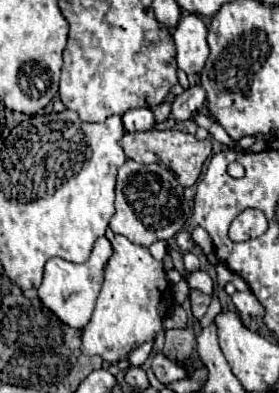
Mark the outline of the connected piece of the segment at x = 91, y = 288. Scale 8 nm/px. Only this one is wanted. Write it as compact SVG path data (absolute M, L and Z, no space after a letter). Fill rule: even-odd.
M100 236L94 242L92 254L84 264L72 264L62 258L50 258L44 268L44 280L42 280L42 286L38 288L38 298L68 326L78 330L84 328L90 322L98 292L100 292L100 284L102 284L102 270L110 256L112 256L112 246L106 236Z

